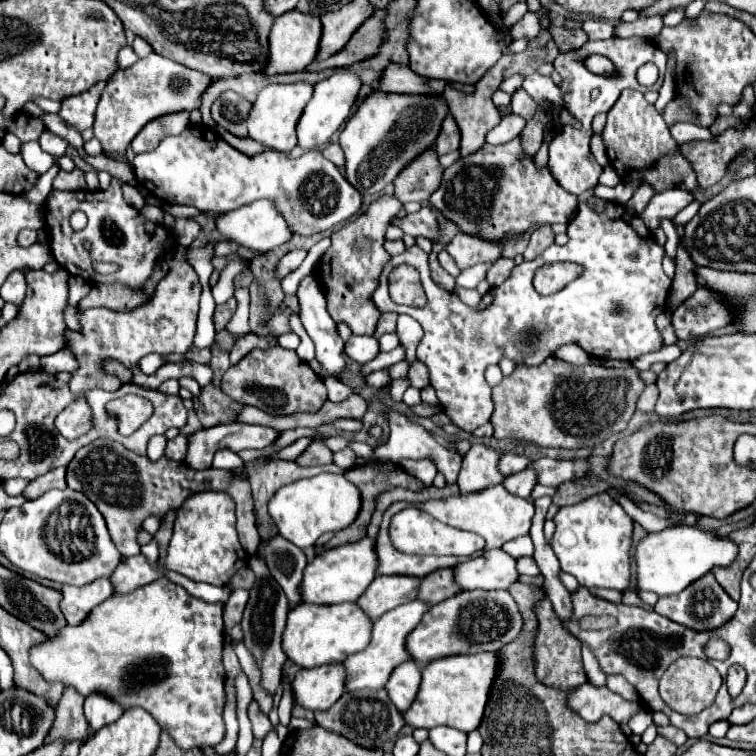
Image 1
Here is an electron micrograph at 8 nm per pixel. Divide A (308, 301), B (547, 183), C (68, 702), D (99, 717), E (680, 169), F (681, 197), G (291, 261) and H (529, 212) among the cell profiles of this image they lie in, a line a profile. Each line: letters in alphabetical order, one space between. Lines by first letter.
A
B H
C
D
E
F
G

